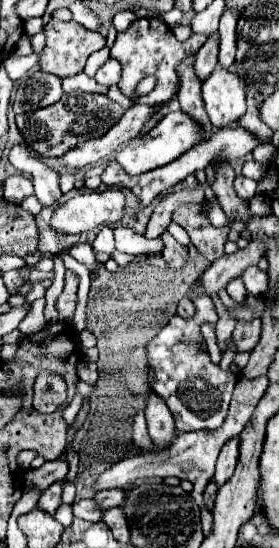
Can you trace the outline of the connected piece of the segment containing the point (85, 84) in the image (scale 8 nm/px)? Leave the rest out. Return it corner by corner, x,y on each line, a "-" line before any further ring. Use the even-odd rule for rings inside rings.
80,72
76,76
70,76
70,78
64,78
62,86
64,86
64,92
74,92
74,90
86,90
86,92
96,92
96,94
108,92
108,88
96,84
94,78
88,78
84,72

